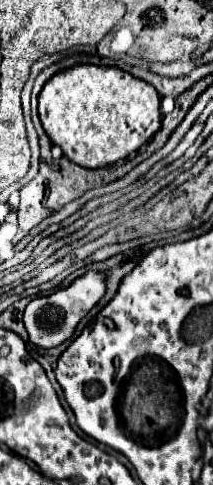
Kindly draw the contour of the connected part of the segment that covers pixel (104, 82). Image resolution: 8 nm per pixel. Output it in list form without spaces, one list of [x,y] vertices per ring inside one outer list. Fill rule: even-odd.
[[[80,64],[52,76],[38,96],[38,112],[44,132],[48,134],[52,144],[60,146],[66,158],[84,168],[104,168],[108,164],[124,160],[128,154],[136,152],[142,144],[146,144],[158,132],[162,122],[160,96],[154,86],[118,68],[94,64]]]

